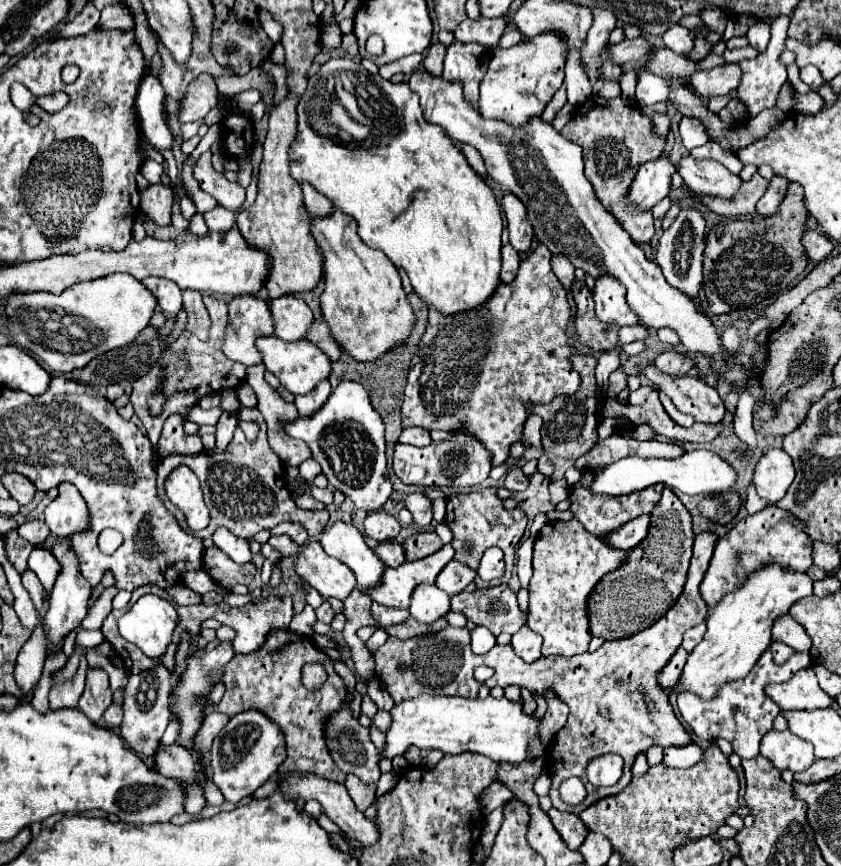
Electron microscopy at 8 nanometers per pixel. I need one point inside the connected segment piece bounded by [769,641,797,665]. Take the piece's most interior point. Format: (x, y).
(781, 652)

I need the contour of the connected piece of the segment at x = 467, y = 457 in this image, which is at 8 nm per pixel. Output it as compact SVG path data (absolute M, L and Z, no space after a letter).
M455 431L455 439L443 443L431 443L427 447L415 445L395 445L393 455L393 471L407 485L423 485L423 487L475 487L481 485L491 471L491 453L485 451L477 439L473 439L465 431Z

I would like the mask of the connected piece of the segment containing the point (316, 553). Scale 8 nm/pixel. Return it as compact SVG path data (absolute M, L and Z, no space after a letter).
M311 541L307 543L307 547L299 551L295 559L295 571L325 599L337 597L345 601L349 593L355 589L353 571L339 559L325 555L325 549L321 547L319 541Z

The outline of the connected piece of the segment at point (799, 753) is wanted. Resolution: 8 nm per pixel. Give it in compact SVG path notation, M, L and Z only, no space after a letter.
M771 729L761 741L761 755L771 759L779 771L791 769L793 773L805 771L815 759L813 745L793 735L789 729L785 731Z

